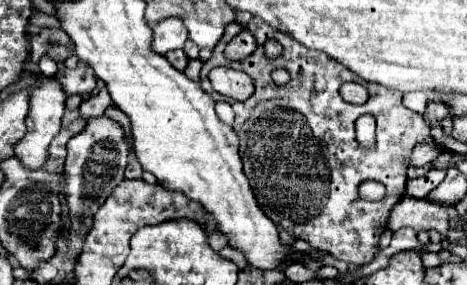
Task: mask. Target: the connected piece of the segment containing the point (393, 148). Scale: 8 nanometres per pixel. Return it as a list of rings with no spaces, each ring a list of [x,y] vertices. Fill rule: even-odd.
[[[253,18],[245,28],[255,36],[257,40],[257,50],[247,56],[245,60],[227,60],[225,58],[225,46],[235,38],[237,32],[241,32],[241,24],[239,22],[231,22],[231,26],[227,26],[223,38],[219,40],[219,46],[213,48],[213,56],[203,62],[203,68],[201,68],[201,88],[205,92],[209,92],[211,96],[219,96],[215,90],[211,90],[211,84],[209,84],[209,78],[207,78],[207,72],[209,68],[213,66],[223,66],[223,64],[229,64],[231,68],[235,70],[243,70],[247,72],[251,78],[253,78],[253,84],[255,84],[255,92],[259,92],[259,96],[263,96],[261,102],[267,102],[267,98],[271,98],[273,94],[271,92],[281,92],[281,88],[273,82],[271,78],[271,72],[275,68],[285,68],[289,74],[291,74],[291,82],[287,86],[283,86],[285,90],[283,92],[291,92],[291,86],[299,86],[299,74],[307,74],[307,78],[313,80],[313,86],[315,86],[315,98],[321,98],[323,102],[323,110],[319,110],[319,118],[315,118],[315,126],[313,130],[319,132],[319,138],[321,140],[303,140],[301,136],[301,144],[299,144],[299,136],[283,136],[283,134],[277,134],[281,138],[273,140],[273,146],[269,148],[269,158],[273,154],[271,160],[277,160],[277,170],[283,170],[283,172],[277,172],[277,178],[255,178],[251,176],[249,178],[249,184],[255,192],[255,198],[261,206],[261,210],[267,214],[267,216],[305,216],[305,218],[311,218],[311,220],[303,220],[299,222],[297,226],[297,232],[293,232],[295,238],[303,238],[307,242],[311,242],[315,248],[325,248],[323,250],[330,254],[333,254],[335,258],[339,258],[341,262],[347,262],[347,264],[355,264],[355,266],[365,266],[369,264],[373,258],[375,258],[375,248],[377,248],[377,242],[379,242],[379,236],[383,234],[385,226],[387,226],[387,218],[389,218],[389,212],[391,208],[403,198],[405,194],[405,182],[407,182],[407,166],[403,164],[403,158],[411,152],[411,146],[415,144],[421,144],[421,142],[427,142],[431,144],[431,134],[429,134],[429,126],[423,122],[423,116],[405,108],[403,106],[403,94],[399,94],[397,90],[387,90],[383,86],[375,86],[375,84],[369,84],[365,82],[365,88],[369,90],[369,100],[361,106],[353,106],[353,104],[347,104],[343,102],[341,94],[339,94],[339,88],[343,82],[361,82],[361,78],[351,72],[347,66],[343,66],[341,62],[335,62],[331,58],[327,58],[325,52],[319,52],[319,50],[311,50],[299,42],[295,42],[291,36],[275,30],[273,26],[267,26],[263,20],[259,18]],[[267,38],[275,38],[283,44],[283,52],[277,60],[267,60],[265,54],[263,54],[263,44]],[[361,114],[371,114],[375,116],[377,120],[377,146],[375,150],[367,150],[363,148],[357,138],[355,138],[355,120],[361,116]],[[363,180],[379,180],[387,186],[387,196],[381,200],[381,202],[367,202],[367,200],[361,200],[359,194],[357,194],[357,188]]]

